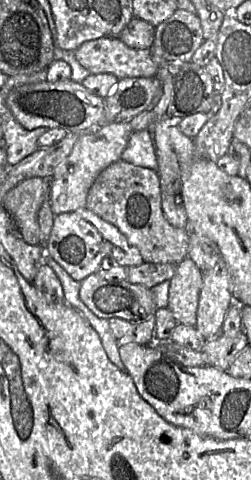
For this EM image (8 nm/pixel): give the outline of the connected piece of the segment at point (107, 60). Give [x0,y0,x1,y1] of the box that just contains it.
[74,37,157,79]

